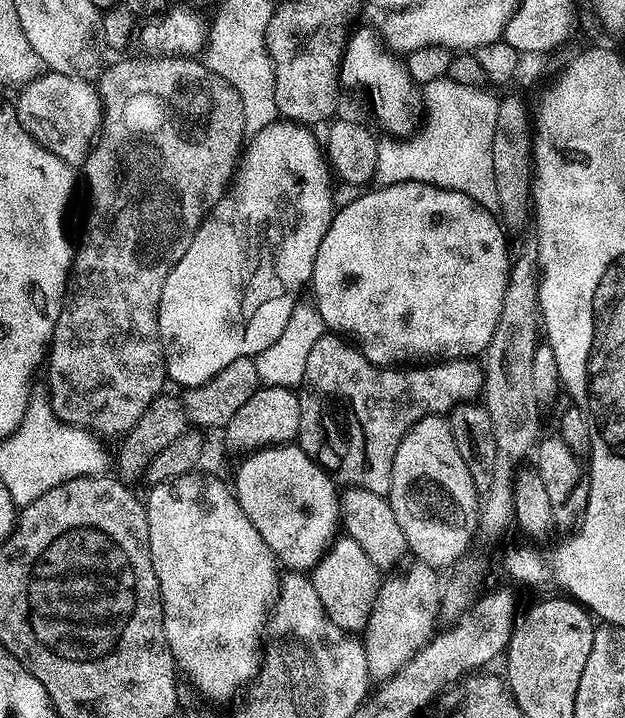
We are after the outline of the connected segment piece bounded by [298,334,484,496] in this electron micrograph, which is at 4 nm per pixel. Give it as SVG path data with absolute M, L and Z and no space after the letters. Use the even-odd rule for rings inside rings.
M326 334L306 358L302 388L298 447L341 485L387 496L394 454L410 426L423 416L447 414L456 404L475 401L484 390L484 370L476 358L405 368L372 364L347 339Z

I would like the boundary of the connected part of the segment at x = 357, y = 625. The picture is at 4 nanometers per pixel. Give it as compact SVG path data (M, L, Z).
M346 534L333 539L324 557L311 569L310 579L330 620L347 632L363 633L368 627L368 619L382 583L381 569L370 562L366 550L362 550L362 546L358 546L358 542Z

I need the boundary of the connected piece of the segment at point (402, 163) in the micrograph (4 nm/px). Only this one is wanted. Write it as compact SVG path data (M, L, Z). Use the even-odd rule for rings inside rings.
M447 78L423 85L422 127L409 138L380 144L375 183L385 188L398 182L426 182L466 194L487 212L499 213L498 185L494 182L494 122L498 122L500 100L490 93Z

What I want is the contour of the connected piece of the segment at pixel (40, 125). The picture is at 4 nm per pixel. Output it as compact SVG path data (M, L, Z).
M51 70L45 71L37 80L31 80L29 84L19 89L20 97L14 101L16 117L21 127L36 140L38 144L50 154L62 158L67 164L73 166L83 165L88 156L88 150L92 147L100 130L102 109L97 89L89 81L82 78L74 78L66 74L58 74Z

